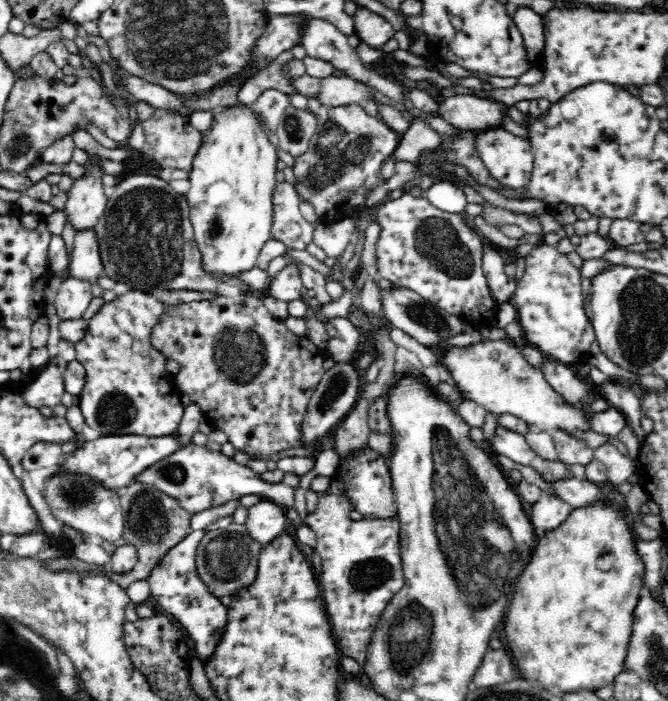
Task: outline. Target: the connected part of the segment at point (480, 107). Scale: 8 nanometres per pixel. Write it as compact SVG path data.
M455 94L438 106L438 116L461 130L486 126L500 126L503 106L488 98L469 94Z

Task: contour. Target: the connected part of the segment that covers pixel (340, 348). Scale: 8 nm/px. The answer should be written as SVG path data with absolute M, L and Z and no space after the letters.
M335 317L326 319L326 332L328 332L328 342L326 342L326 357L332 358L334 362L355 361L358 342L362 338L362 331L358 329L348 318Z

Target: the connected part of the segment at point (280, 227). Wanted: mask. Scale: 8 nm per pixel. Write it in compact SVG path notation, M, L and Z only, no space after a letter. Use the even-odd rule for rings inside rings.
M287 181L276 185L273 192L274 218L271 235L284 242L287 248L306 250L313 240L314 225L302 217L298 209L300 202L295 185Z

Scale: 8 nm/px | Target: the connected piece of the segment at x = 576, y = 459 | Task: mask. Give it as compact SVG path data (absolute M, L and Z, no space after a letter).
M554 429L549 432L557 451L557 460L567 464L588 464L593 459L594 449L584 440L569 436L565 431Z

